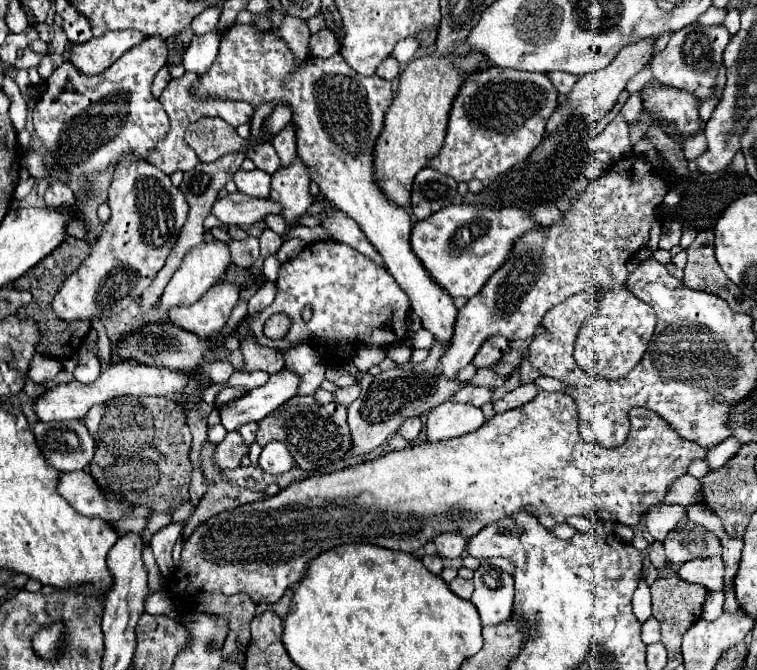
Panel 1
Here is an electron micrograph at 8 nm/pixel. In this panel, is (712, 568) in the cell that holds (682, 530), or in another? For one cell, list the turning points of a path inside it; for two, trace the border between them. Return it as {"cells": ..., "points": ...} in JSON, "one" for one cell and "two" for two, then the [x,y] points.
{"cells":"two","points":[[676,570],[684,563],[688,563],[688,561],[694,562],[695,560],[707,559],[708,557],[722,557]]}

